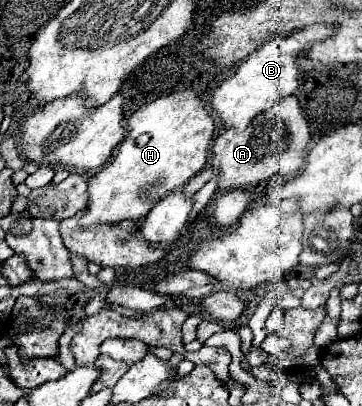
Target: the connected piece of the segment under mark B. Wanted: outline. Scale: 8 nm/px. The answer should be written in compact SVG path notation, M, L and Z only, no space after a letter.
M313 24L313 26L307 26L303 30L293 32L287 38L273 38L273 40L265 42L259 50L255 50L251 56L247 56L239 64L237 72L229 80L221 82L221 86L213 94L211 108L219 114L223 124L233 126L237 130L245 130L249 126L249 122L259 112L269 110L279 98L285 98L297 90L297 86L299 86L299 82L297 82L297 78L299 78L297 58L311 44L331 36L331 32L335 32L335 28L331 24Z

